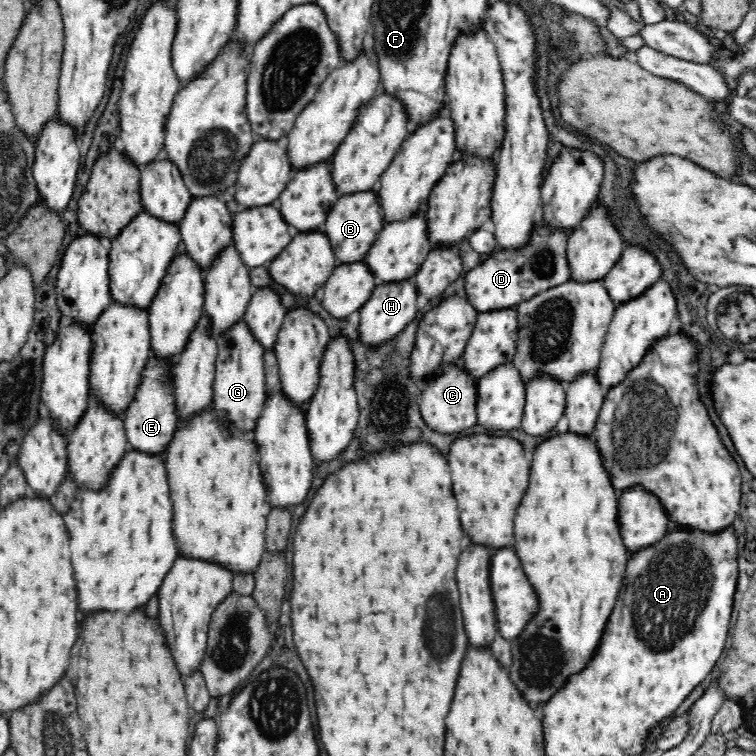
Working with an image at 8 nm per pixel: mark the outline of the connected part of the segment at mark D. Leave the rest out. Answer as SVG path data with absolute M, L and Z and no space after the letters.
M542 227L533 237L526 256L509 256L506 251L494 252L481 265L469 270L465 276L464 299L481 314L497 313L501 310L512 309L522 300L529 299L535 294L560 286L568 282L568 263L566 263L567 236L555 234Z

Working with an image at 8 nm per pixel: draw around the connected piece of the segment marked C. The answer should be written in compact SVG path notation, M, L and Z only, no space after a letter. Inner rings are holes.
M458 362L442 376L433 378L423 387L420 395L420 414L424 424L436 434L460 434L470 430L476 423L477 387L460 370Z

